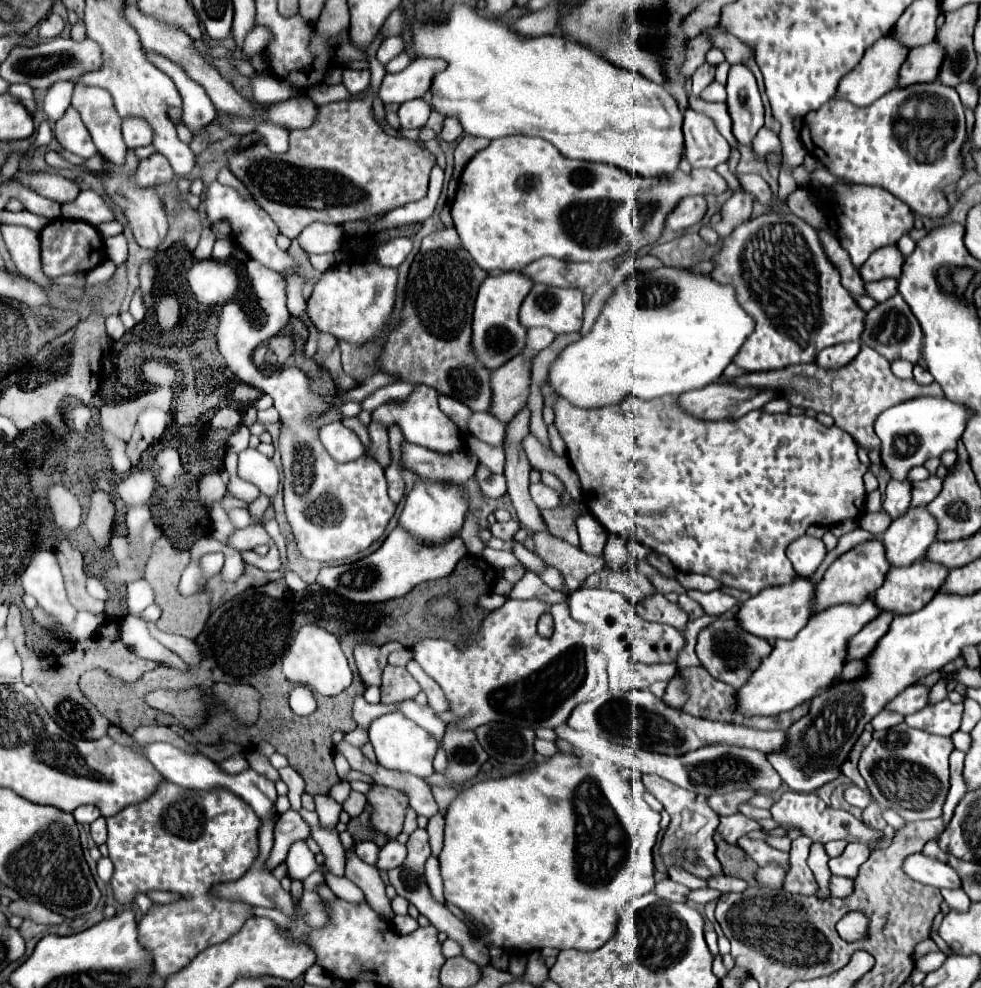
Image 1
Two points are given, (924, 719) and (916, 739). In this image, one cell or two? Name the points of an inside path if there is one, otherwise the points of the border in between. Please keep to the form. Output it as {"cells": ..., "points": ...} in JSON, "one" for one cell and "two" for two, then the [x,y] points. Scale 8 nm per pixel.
{"cells":"two","points":[[905,721],[911,728],[918,728],[919,730],[924,730],[925,732],[928,732],[932,735],[951,737]]}

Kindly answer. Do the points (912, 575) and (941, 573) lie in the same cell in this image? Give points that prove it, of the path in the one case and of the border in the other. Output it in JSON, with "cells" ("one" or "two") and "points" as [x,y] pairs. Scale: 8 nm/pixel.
{"cells":"one","points":[[914,577]]}

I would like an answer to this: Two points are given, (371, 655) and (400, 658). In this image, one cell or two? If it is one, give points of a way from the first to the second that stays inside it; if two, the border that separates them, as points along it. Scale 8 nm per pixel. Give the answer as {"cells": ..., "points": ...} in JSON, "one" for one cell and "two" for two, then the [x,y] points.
{"cells":"two","points":[[388,664],[388,657],[390,653],[405,648]]}

